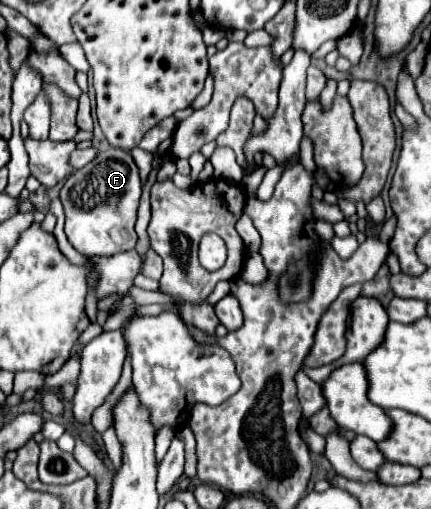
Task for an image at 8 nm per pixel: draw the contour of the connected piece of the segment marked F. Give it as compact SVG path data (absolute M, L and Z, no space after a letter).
M123 148L99 152L91 164L73 172L61 188L65 208L65 234L83 256L113 256L137 244L135 220L141 198L141 178L133 156Z

